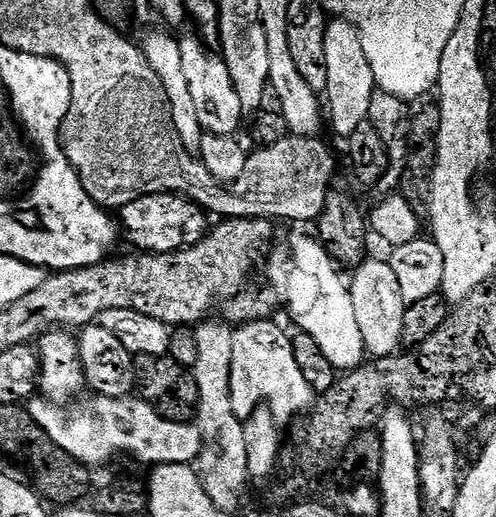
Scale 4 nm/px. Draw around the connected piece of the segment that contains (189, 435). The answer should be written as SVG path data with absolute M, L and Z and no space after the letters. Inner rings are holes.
M96 395L89 401L88 407L67 407L59 403L49 403L43 397L33 397L27 400L26 406L30 417L34 417L34 421L38 421L42 429L46 429L46 433L59 447L66 449L70 457L92 469L110 462L115 455L133 455L134 458L148 463L147 465L192 465L200 457L202 437L199 426L191 422L175 423L163 419L149 403L139 397L111 399L105 395Z

